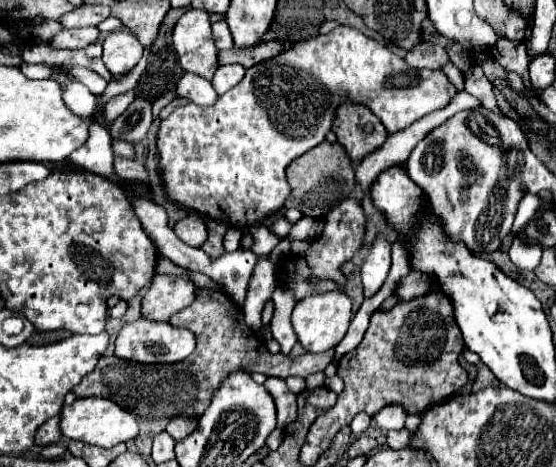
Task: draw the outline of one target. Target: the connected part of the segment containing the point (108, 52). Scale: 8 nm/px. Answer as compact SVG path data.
M113 32L103 40L103 62L113 76L129 72L143 54L141 42L131 32Z

